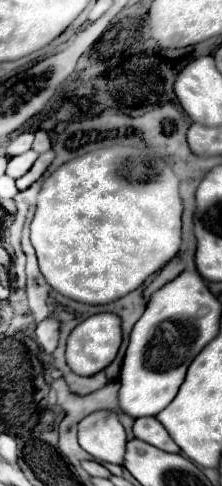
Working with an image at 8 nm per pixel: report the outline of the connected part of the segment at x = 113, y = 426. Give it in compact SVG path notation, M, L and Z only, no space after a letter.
M99 410L79 422L79 446L97 462L121 464L125 444L125 430L115 412Z

